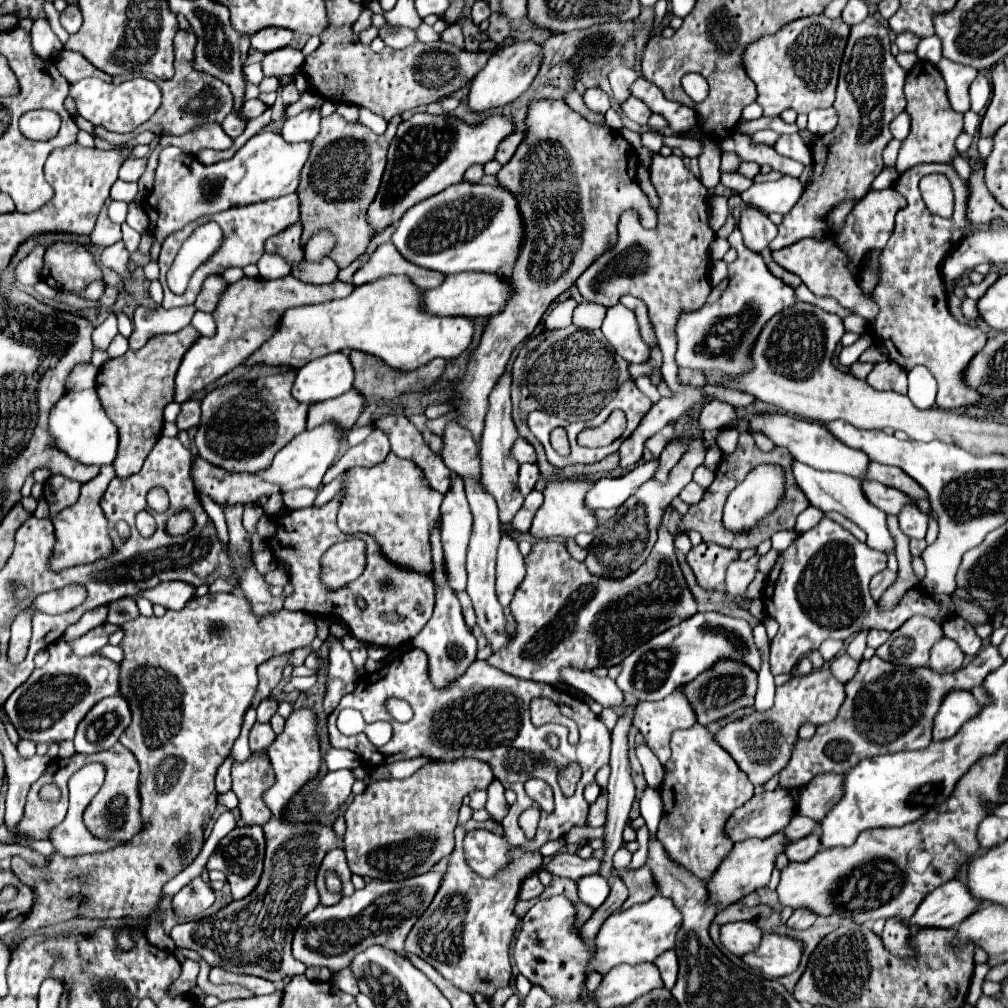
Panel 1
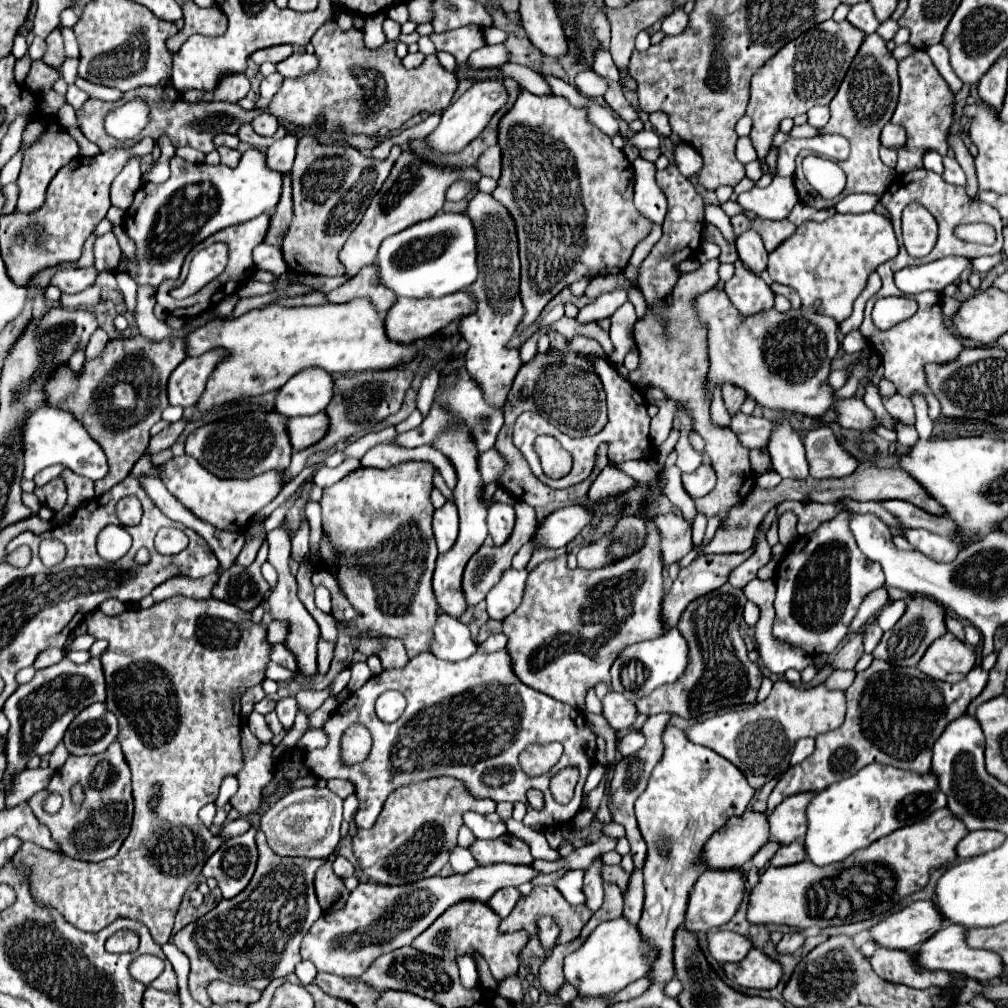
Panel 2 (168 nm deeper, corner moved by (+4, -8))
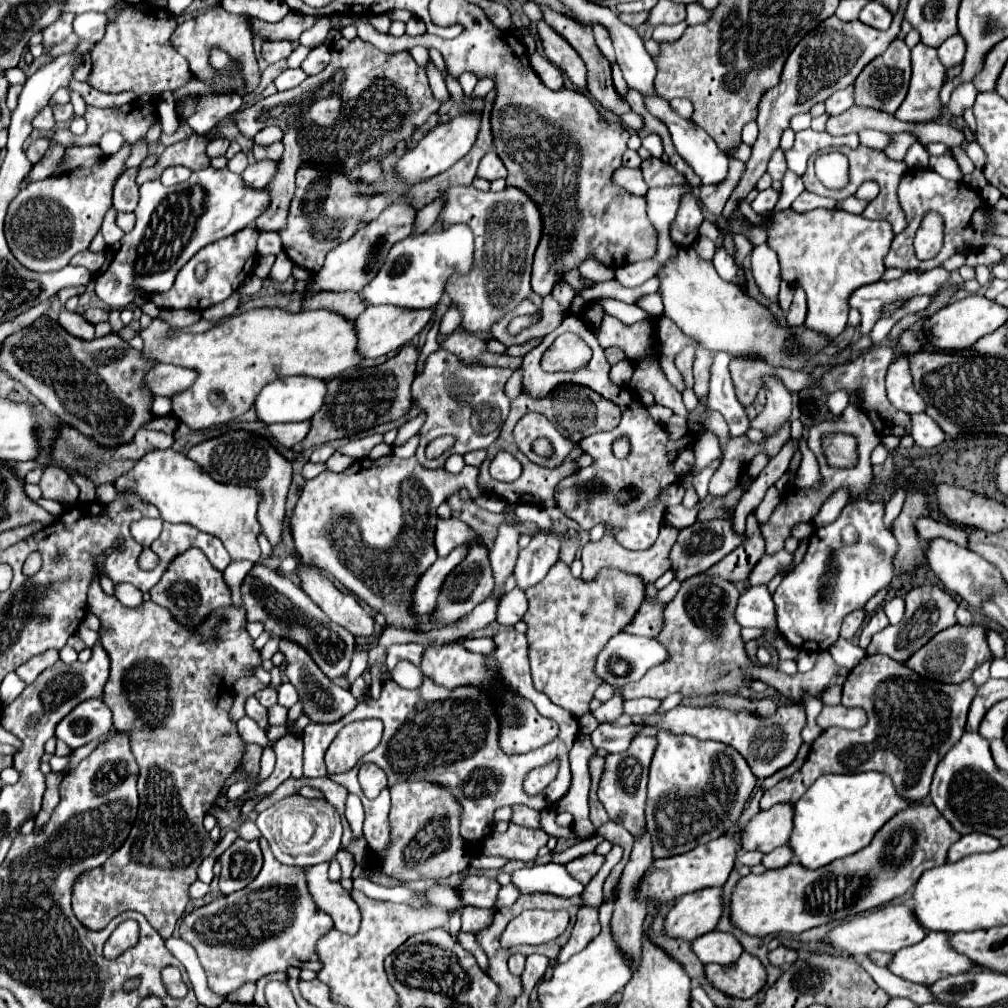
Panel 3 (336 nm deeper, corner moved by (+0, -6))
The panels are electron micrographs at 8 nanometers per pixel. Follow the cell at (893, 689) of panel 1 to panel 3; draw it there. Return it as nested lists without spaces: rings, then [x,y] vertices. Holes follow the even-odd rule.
[[[885,654],[865,656],[865,660],[849,672],[841,702],[851,708],[863,708],[867,712],[867,724],[859,730],[823,730],[811,744],[811,752],[801,770],[765,790],[761,810],[769,810],[779,802],[797,802],[821,774],[859,774],[869,770],[887,772],[897,792],[907,800],[925,800],[939,760],[965,732],[967,712],[975,694],[977,686],[973,680],[943,684],[931,678],[925,680],[921,674],[915,674],[915,670]]]

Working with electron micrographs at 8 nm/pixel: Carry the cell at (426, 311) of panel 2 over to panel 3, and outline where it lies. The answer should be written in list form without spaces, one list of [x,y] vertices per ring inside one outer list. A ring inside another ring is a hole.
[[[369,306],[355,322],[355,332],[359,336],[357,350],[363,358],[377,358],[389,352],[397,352],[401,346],[409,344],[433,318],[435,306],[431,310],[399,310],[399,306]]]

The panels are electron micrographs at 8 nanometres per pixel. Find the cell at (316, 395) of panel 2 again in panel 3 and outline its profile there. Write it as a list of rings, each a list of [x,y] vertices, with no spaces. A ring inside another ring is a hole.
[[[285,376],[285,378],[277,378],[271,384],[267,384],[261,390],[261,394],[257,396],[257,400],[255,400],[257,418],[267,422],[267,424],[309,420],[315,412],[321,410],[325,394],[327,394],[327,384],[321,378],[311,378],[311,376]]]

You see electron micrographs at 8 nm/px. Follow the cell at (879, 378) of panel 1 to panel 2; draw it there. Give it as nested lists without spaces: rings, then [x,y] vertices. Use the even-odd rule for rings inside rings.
[[[895,394],[889,398],[883,398],[883,406],[901,424],[915,424],[915,410],[913,410],[913,402],[909,398]]]

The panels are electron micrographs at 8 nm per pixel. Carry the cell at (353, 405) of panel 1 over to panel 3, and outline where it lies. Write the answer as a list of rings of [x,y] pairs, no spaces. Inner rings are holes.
[[[281,422],[281,424],[275,424],[275,426],[269,426],[271,434],[287,448],[299,444],[305,436],[307,436],[307,430],[309,430],[311,422],[299,422],[299,424],[291,424],[291,422]]]

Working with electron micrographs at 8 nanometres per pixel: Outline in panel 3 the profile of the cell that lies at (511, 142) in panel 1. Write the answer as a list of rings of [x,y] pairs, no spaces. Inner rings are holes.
[[[487,152],[481,162],[479,162],[479,170],[477,170],[479,178],[485,180],[497,180],[497,178],[507,178],[507,168],[503,166],[501,158],[495,152]]]

